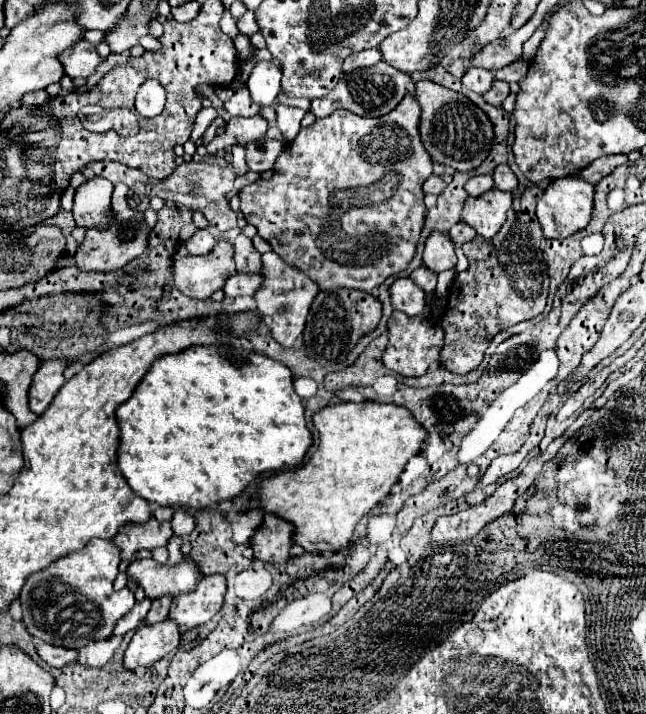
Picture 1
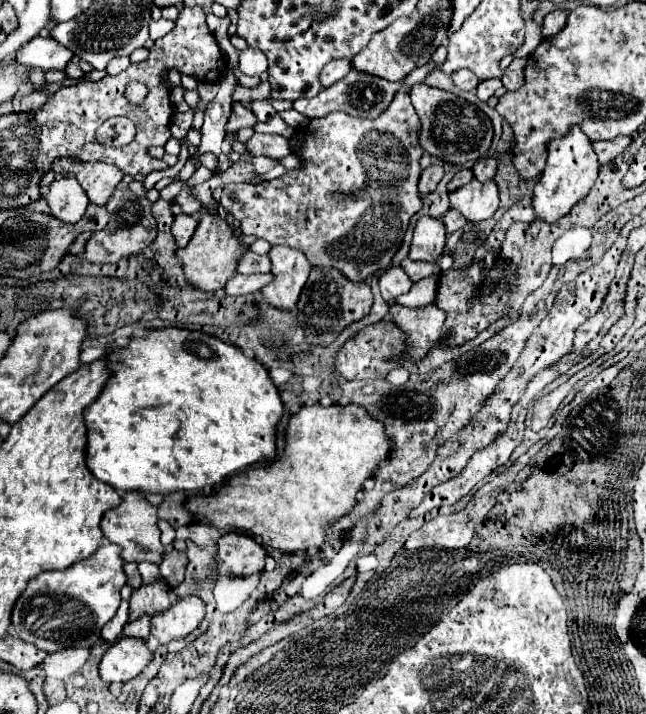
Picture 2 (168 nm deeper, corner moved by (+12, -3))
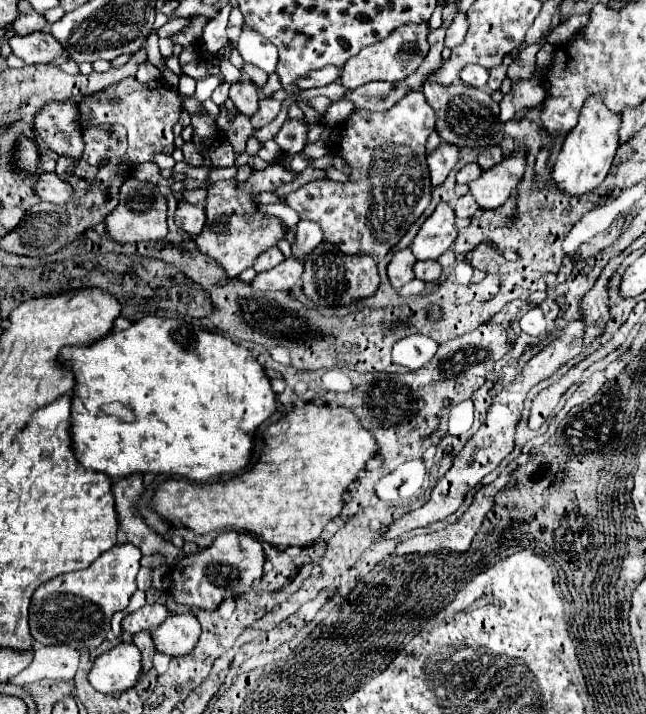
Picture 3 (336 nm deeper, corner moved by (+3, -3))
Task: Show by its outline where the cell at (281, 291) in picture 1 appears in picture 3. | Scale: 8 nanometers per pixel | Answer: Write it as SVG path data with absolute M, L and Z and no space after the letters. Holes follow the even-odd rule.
M299 221L295 227L295 241L291 243L293 257L297 257L297 261L305 263L307 257L317 249L317 245L321 241L323 241L321 229L317 229L317 225L313 225L313 221Z

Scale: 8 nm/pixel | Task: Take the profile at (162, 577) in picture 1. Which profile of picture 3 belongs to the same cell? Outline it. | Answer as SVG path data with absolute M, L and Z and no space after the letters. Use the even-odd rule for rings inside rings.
M153 603L153 605L145 605L141 607L139 611L131 613L131 617L125 617L125 623L123 623L123 631L127 633L139 633L139 631L153 631L157 629L165 619L167 619L169 611L165 605L161 603Z

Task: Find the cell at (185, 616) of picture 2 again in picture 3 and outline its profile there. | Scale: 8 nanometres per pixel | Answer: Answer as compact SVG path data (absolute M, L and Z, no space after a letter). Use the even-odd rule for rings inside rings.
M187 611L181 615L169 615L161 627L153 631L153 643L157 651L171 657L181 657L193 651L201 635L201 625L197 617Z

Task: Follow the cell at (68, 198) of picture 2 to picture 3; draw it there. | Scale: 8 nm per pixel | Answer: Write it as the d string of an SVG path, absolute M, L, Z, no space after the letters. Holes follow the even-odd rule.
M43 173L35 183L37 197L47 203L55 205L67 205L73 201L73 187L67 181L61 181L55 173Z

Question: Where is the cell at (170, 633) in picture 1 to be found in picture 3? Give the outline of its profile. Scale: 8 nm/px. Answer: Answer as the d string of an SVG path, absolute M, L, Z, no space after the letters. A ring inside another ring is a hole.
M121 641L111 651L97 657L89 671L89 683L99 693L117 693L131 689L143 671L141 651L133 643Z

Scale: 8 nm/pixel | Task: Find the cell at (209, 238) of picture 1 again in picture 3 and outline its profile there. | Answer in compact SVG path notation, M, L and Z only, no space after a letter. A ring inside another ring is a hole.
M181 201L175 211L175 223L189 235L199 235L205 225L205 207Z

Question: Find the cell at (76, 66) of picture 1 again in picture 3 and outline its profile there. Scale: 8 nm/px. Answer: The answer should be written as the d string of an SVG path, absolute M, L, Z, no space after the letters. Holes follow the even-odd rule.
M35 31L25 37L13 37L11 49L17 57L21 57L29 65L51 63L63 55L59 41L51 33L45 33L45 31Z

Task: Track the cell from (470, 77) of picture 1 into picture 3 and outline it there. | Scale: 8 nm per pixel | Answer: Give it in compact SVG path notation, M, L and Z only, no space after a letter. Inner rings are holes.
M467 65L463 71L461 71L461 79L465 85L469 87L479 87L483 89L487 85L487 79L489 79L489 71L481 65Z

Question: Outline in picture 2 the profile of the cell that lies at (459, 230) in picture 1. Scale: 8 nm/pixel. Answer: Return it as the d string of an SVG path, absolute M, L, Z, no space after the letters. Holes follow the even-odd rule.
M448 209L448 213L444 213L444 217L440 217L440 219L446 225L448 233L454 233L456 229L466 227L466 223L468 223L468 221L464 221L464 215L460 211L456 211L456 209Z

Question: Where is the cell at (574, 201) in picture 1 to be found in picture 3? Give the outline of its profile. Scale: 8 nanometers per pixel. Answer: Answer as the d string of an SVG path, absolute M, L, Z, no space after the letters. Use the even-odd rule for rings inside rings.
M589 97L579 113L577 127L565 137L563 147L557 155L557 161L553 165L553 183L569 197L581 197L593 189L597 189L603 179L609 173L611 161L617 153L619 141L617 141L617 129L619 129L621 117L611 113L601 97Z

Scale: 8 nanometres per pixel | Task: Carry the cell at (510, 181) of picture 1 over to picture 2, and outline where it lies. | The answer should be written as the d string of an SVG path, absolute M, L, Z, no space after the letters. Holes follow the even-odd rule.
M488 157L488 159L476 161L474 167L472 167L472 171L474 171L474 177L476 177L478 181L490 181L490 179L494 179L494 175L496 175L496 167L498 167L496 159L494 159L494 157Z

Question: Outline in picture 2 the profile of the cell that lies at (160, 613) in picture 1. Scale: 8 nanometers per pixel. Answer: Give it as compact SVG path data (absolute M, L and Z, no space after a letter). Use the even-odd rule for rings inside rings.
M140 617L132 623L128 623L124 627L124 637L134 637L134 639L142 639L142 641L148 641L148 635L150 635L150 617Z

